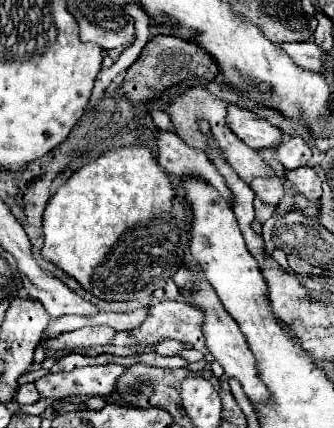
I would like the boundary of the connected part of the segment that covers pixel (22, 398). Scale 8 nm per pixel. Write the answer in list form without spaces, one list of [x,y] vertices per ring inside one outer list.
[[[23,384],[23,386],[19,386],[19,390],[17,390],[17,402],[19,404],[33,404],[33,402],[37,402],[41,396],[37,396],[37,388],[35,388],[35,384]]]

